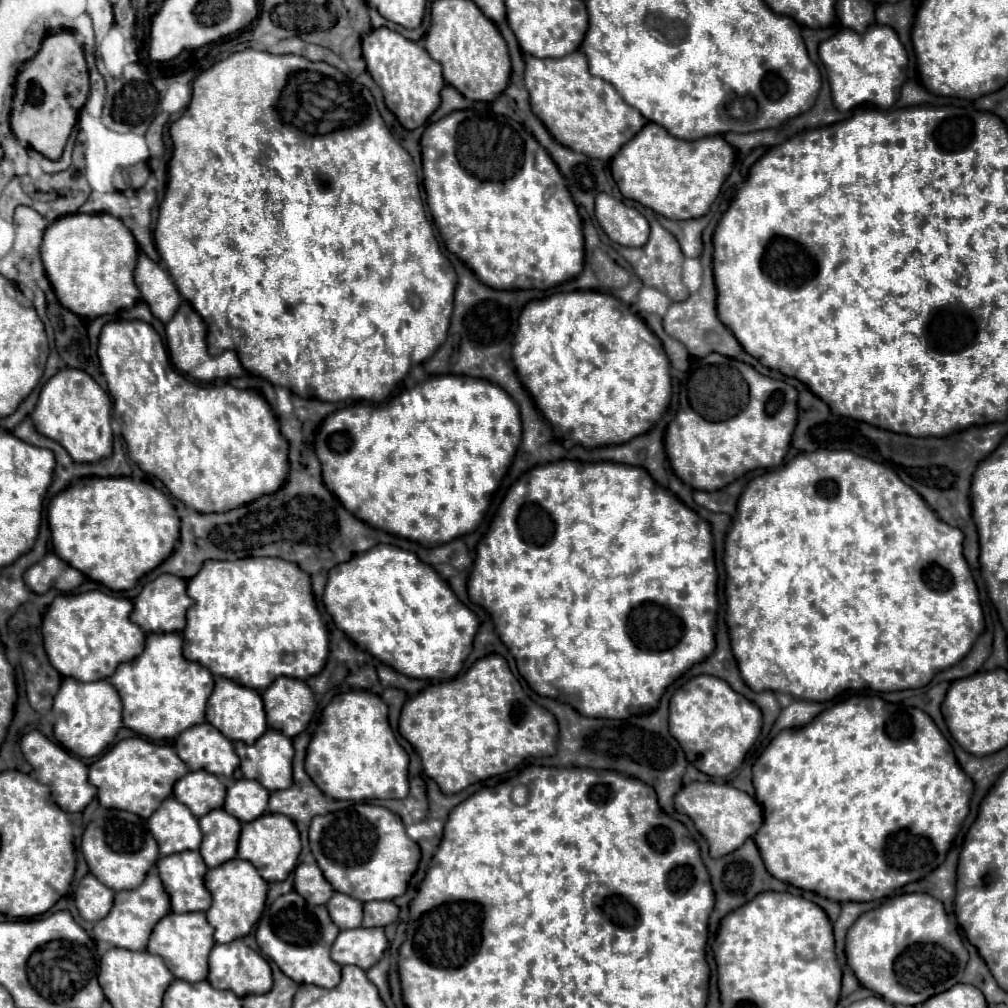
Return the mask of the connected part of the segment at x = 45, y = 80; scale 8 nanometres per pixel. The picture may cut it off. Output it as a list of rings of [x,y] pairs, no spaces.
[[[70,31],[48,35],[42,41],[40,51],[24,63],[14,91],[14,111],[10,127],[18,141],[26,147],[36,149],[44,157],[56,161],[62,157],[66,141],[76,125],[78,111],[84,107],[88,97],[88,69],[82,47],[76,43]]]

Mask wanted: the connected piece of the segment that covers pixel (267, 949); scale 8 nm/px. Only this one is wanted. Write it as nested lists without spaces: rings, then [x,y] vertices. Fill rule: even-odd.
[[[290,891],[286,895],[280,895],[270,905],[270,909],[264,911],[256,929],[256,941],[262,953],[296,983],[310,983],[332,989],[340,983],[342,971],[342,967],[330,957],[330,947],[338,933],[340,929],[334,925],[324,905],[310,905],[296,891]]]

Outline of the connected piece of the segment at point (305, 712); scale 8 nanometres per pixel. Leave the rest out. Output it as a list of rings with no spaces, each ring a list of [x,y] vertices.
[[[278,677],[266,691],[262,691],[268,727],[282,731],[286,737],[302,733],[316,711],[314,693],[300,679]]]

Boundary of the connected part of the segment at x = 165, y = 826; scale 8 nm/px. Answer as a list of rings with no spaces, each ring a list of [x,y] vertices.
[[[174,797],[162,801],[162,805],[148,819],[148,827],[158,843],[160,857],[198,849],[202,843],[198,819]]]

